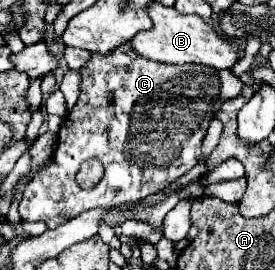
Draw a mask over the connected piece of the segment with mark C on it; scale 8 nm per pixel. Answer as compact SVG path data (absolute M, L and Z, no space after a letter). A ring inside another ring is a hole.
M130 44L118 46L108 56L92 54L92 58L82 68L80 98L70 110L70 114L64 116L62 128L58 132L54 162L38 170L36 176L24 188L24 196L20 200L22 220L44 222L50 230L54 230L60 224L76 218L84 210L134 204L174 184L180 176L184 176L198 164L198 160L202 158L202 140L206 136L210 120L220 110L220 104L240 94L242 86L242 80L232 76L230 70L212 70L210 66L196 64L174 66L146 60L138 56ZM88 158L100 158L104 162L106 172L98 186L84 190L76 184L74 174Z

